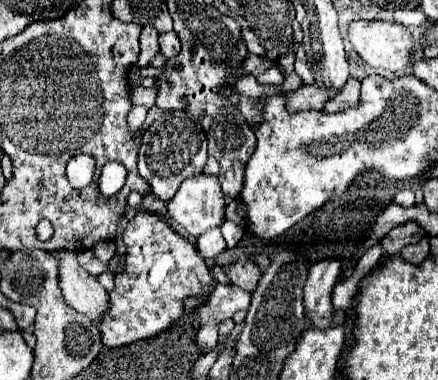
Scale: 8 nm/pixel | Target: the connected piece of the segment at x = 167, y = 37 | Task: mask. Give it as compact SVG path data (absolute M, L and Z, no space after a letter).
M173 31L161 33L159 35L159 45L161 45L161 55L165 59L171 59L171 57L175 57L181 51L181 41L179 41L177 33L173 33Z

